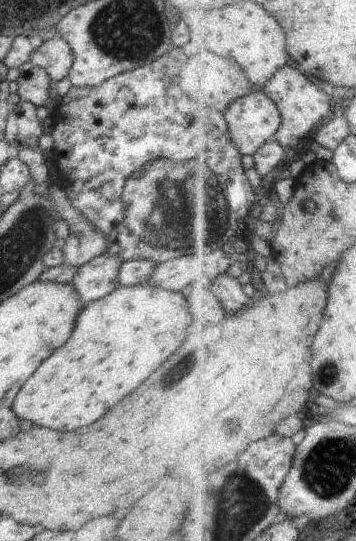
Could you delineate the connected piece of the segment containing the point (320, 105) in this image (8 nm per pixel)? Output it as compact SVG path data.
M286 65L286 67L282 67L282 71L278 71L278 75L274 77L272 83L262 88L281 109L283 124L281 130L276 135L276 141L284 147L285 145L300 143L306 137L312 137L312 133L316 133L314 129L320 125L320 121L324 122L331 116L331 95L328 95L326 91L322 91L312 81L314 79L306 75L305 72L302 73L300 69L294 69L292 65Z

